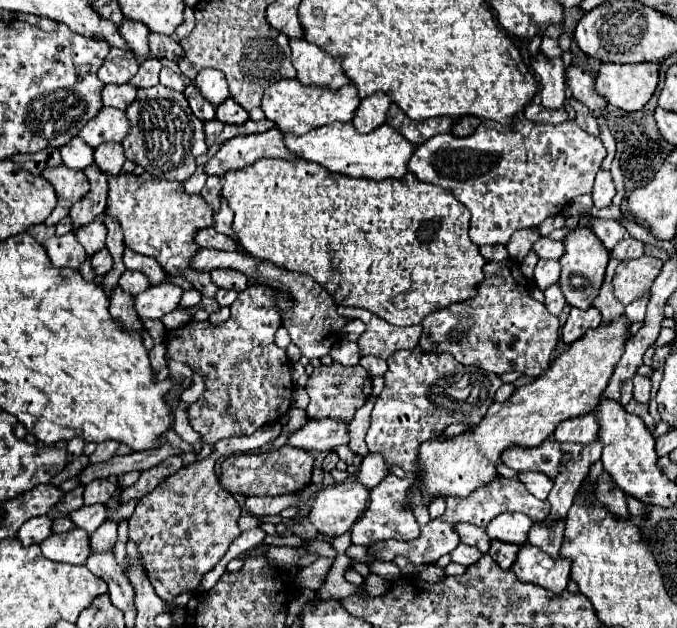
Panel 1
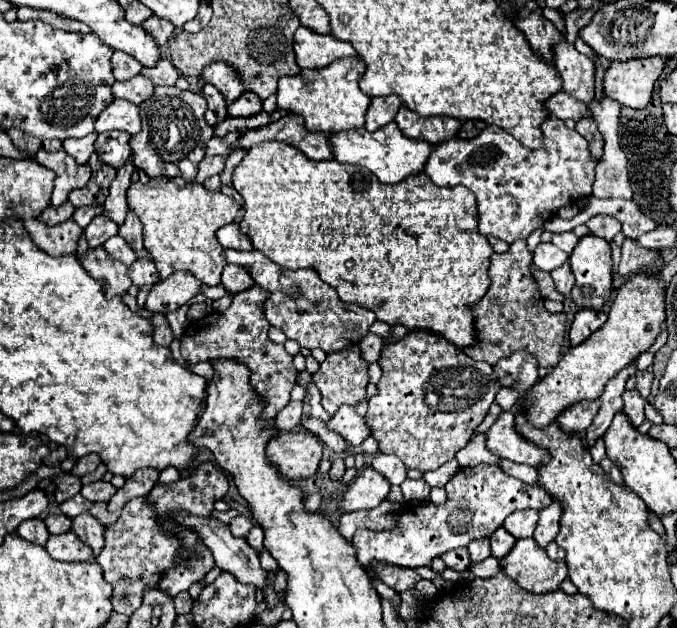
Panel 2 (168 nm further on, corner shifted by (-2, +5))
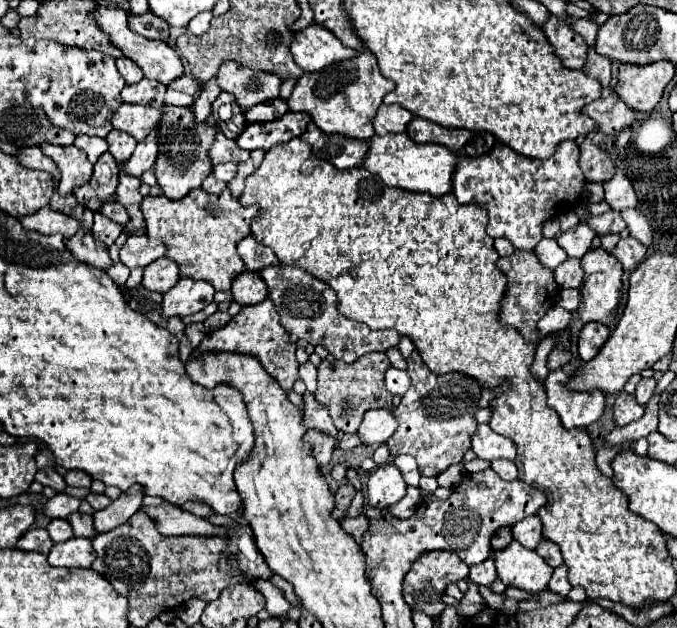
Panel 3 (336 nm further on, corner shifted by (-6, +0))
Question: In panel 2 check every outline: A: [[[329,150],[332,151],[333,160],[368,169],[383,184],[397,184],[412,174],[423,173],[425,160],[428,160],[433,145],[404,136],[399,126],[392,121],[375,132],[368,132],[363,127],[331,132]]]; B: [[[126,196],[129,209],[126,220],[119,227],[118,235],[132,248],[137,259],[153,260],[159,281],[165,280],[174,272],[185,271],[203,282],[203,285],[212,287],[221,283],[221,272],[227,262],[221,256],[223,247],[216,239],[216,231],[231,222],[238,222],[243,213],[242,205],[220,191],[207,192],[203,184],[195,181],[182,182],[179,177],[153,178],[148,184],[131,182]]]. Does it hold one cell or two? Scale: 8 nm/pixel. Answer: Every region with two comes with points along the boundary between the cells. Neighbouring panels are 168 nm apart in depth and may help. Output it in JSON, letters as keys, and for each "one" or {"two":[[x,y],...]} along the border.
{"A":"one","B":{"two":[[129,208],[142,226],[143,247],[151,258]]}}

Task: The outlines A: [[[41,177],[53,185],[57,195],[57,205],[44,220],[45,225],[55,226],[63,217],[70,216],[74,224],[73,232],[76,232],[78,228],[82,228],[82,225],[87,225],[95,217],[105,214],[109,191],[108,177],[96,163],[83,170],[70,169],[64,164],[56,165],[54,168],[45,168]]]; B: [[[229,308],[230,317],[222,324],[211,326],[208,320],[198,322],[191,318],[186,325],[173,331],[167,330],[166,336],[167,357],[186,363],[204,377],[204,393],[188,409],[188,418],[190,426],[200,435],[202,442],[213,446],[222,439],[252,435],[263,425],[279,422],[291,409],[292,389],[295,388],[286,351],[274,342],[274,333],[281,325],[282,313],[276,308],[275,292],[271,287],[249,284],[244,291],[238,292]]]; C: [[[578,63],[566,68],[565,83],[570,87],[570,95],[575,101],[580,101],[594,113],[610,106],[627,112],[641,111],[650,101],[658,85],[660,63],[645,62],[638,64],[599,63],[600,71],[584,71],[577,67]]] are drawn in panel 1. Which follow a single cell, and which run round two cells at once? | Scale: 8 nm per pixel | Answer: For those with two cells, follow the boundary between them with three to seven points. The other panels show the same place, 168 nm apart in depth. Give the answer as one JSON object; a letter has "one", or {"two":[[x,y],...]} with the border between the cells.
{"A":{"two":[[83,169],[83,173],[90,186],[69,209],[69,215]]},"B":"one","C":{"two":[[595,73],[595,90],[608,105]]}}

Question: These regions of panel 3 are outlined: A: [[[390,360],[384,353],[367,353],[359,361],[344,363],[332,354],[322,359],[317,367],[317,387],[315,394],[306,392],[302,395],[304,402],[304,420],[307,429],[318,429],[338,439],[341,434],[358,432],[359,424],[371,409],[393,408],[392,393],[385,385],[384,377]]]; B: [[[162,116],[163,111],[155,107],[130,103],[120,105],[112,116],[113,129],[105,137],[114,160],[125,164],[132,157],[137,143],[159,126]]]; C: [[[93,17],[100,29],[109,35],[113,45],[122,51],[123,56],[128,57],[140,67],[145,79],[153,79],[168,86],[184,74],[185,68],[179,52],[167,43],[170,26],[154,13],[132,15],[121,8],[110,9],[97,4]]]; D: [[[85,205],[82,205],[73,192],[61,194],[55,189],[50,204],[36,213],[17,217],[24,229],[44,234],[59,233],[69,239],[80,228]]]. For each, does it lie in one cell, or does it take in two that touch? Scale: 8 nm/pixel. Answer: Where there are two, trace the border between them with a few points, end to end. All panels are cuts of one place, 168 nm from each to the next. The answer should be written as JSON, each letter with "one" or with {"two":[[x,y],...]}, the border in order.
{"A":{"two":[[315,394],[314,397],[327,410],[333,426],[340,434]]},"B":{"two":[[113,128],[123,130],[139,141]]},"C":{"two":[[129,14],[126,20],[127,26],[134,32],[148,39],[166,41]]},"D":{"two":[[48,204],[58,212],[73,216],[80,222]]}}

